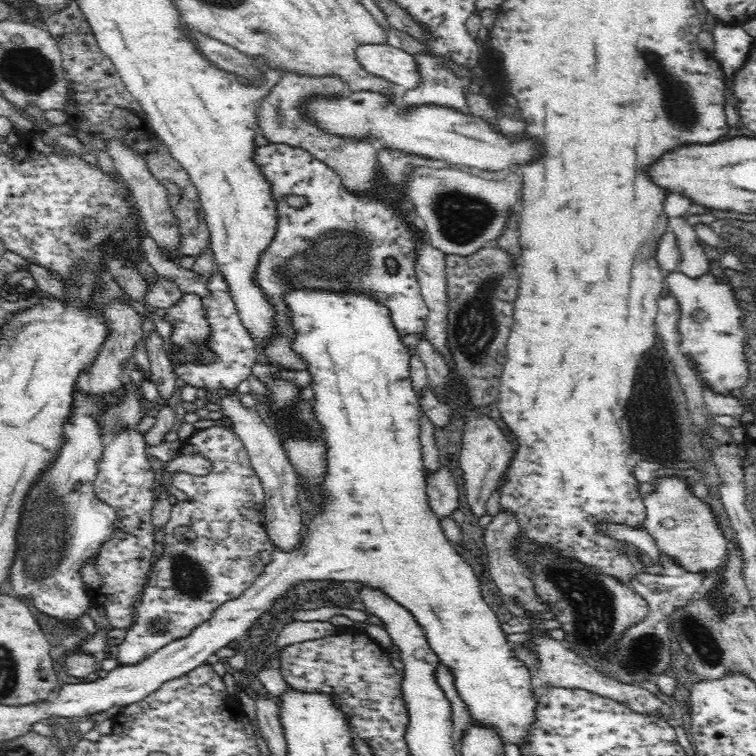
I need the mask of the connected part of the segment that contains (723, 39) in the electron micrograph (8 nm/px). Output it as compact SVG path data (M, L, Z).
M723 23L712 26L714 51L710 54L717 59L722 74L728 81L738 66L744 62L748 54L748 46L753 38L740 25L725 25Z

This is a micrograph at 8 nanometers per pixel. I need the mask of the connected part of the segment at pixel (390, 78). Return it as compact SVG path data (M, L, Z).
M356 42L350 50L350 56L362 67L366 73L378 77L393 85L400 85L404 88L414 86L418 75L414 73L414 57L409 52L383 42Z

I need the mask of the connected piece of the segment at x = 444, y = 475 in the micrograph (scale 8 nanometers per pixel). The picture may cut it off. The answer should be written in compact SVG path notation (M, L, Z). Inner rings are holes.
M440 468L427 477L427 502L436 519L450 517L458 509L458 487L448 468Z

